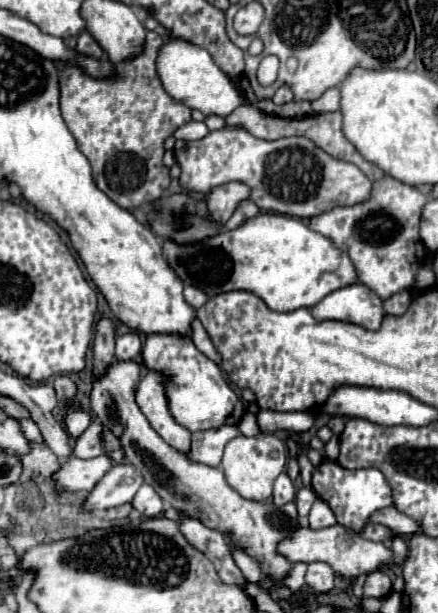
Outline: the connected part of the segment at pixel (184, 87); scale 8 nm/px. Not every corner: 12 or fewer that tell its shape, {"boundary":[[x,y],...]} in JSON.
{"boundary":[[169,37],[155,65],[167,95],[225,117],[245,101],[211,55]]}

